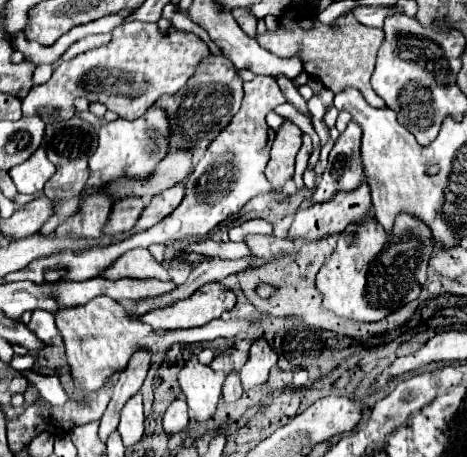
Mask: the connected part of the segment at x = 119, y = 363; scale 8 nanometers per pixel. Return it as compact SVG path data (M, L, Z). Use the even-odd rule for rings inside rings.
M98 296L96 300L90 300L82 306L72 306L72 308L66 308L64 304L60 304L56 312L56 328L60 336L64 338L70 372L80 392L96 392L98 388L102 388L106 382L114 378L118 370L124 370L130 356L144 346L158 346L158 350L162 352L176 342L192 344L192 342L214 340L220 337L226 338L229 346L229 343L233 344L232 339L236 334L247 327L250 327L250 322L240 322L238 319L229 321L216 319L210 324L204 324L202 328L170 330L170 334L166 336L156 336L148 324L140 320L128 320L128 312L118 302L110 300L108 296Z

